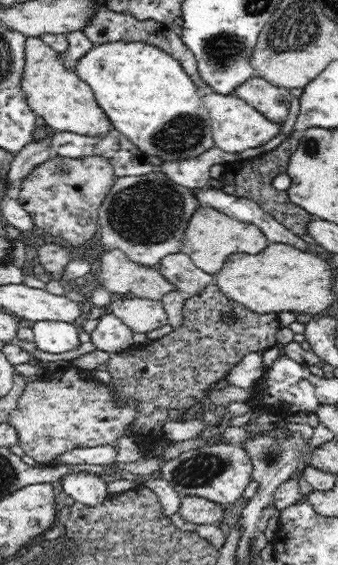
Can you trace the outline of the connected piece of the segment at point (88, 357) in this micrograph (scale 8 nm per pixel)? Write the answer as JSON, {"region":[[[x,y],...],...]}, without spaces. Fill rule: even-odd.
{"region":[[[214,283],[210,284],[205,291],[194,296],[186,296],[183,305],[185,321],[179,329],[171,330],[167,335],[147,341],[141,345],[133,345],[119,353],[105,353],[94,350],[74,359],[70,364],[81,370],[96,369],[101,363],[107,363],[106,371],[112,375],[111,390],[121,400],[135,400],[139,406],[139,415],[133,423],[133,430],[139,435],[147,435],[167,423],[168,410],[180,409],[182,411],[196,410],[196,405],[207,390],[213,390],[217,381],[221,381],[229,375],[229,371],[235,367],[245,355],[249,353],[264,352],[277,344],[277,333],[281,329],[277,313],[259,314],[243,307],[236,301],[230,300]],[[225,315],[230,315],[232,322],[225,320]]]}

